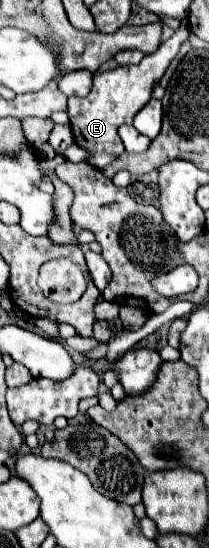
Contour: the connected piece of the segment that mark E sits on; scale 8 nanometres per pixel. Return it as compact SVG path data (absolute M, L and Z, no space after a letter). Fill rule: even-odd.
M182 20L180 28L174 32L174 36L168 38L166 42L162 42L160 48L154 54L144 56L140 64L118 66L114 70L96 72L92 92L86 98L70 96L68 98L68 116L70 116L74 142L80 148L90 150L90 152L106 152L106 154L112 154L112 156L120 156L124 152L124 146L122 146L122 140L118 136L118 128L122 124L130 124L132 118L150 100L152 86L156 82L160 82L168 64L178 54L182 40L188 40L188 36L190 36L190 26L188 26L186 20Z

